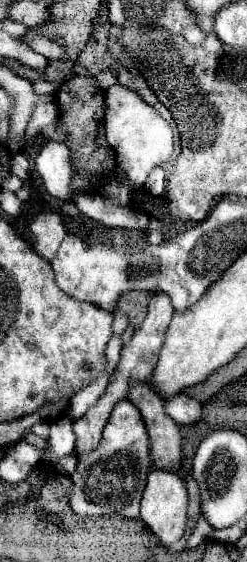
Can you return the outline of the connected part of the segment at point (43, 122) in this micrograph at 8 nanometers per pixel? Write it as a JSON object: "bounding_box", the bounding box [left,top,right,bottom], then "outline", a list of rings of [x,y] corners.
{"bounding_box":[25,104,59,138],"outline":[[[37,104],[37,108],[33,110],[33,116],[29,120],[29,126],[27,126],[27,132],[25,132],[25,138],[33,138],[41,128],[53,124],[53,120],[57,120],[59,116],[59,110],[57,110],[57,104]]]}

